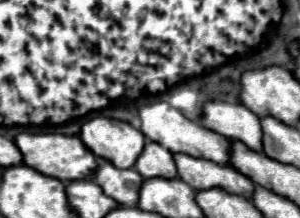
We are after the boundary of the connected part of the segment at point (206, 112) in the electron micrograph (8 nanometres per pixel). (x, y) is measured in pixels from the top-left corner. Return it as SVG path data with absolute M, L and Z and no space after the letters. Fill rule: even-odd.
M205 101L199 123L227 139L237 139L245 143L253 151L261 151L259 117L241 103Z

